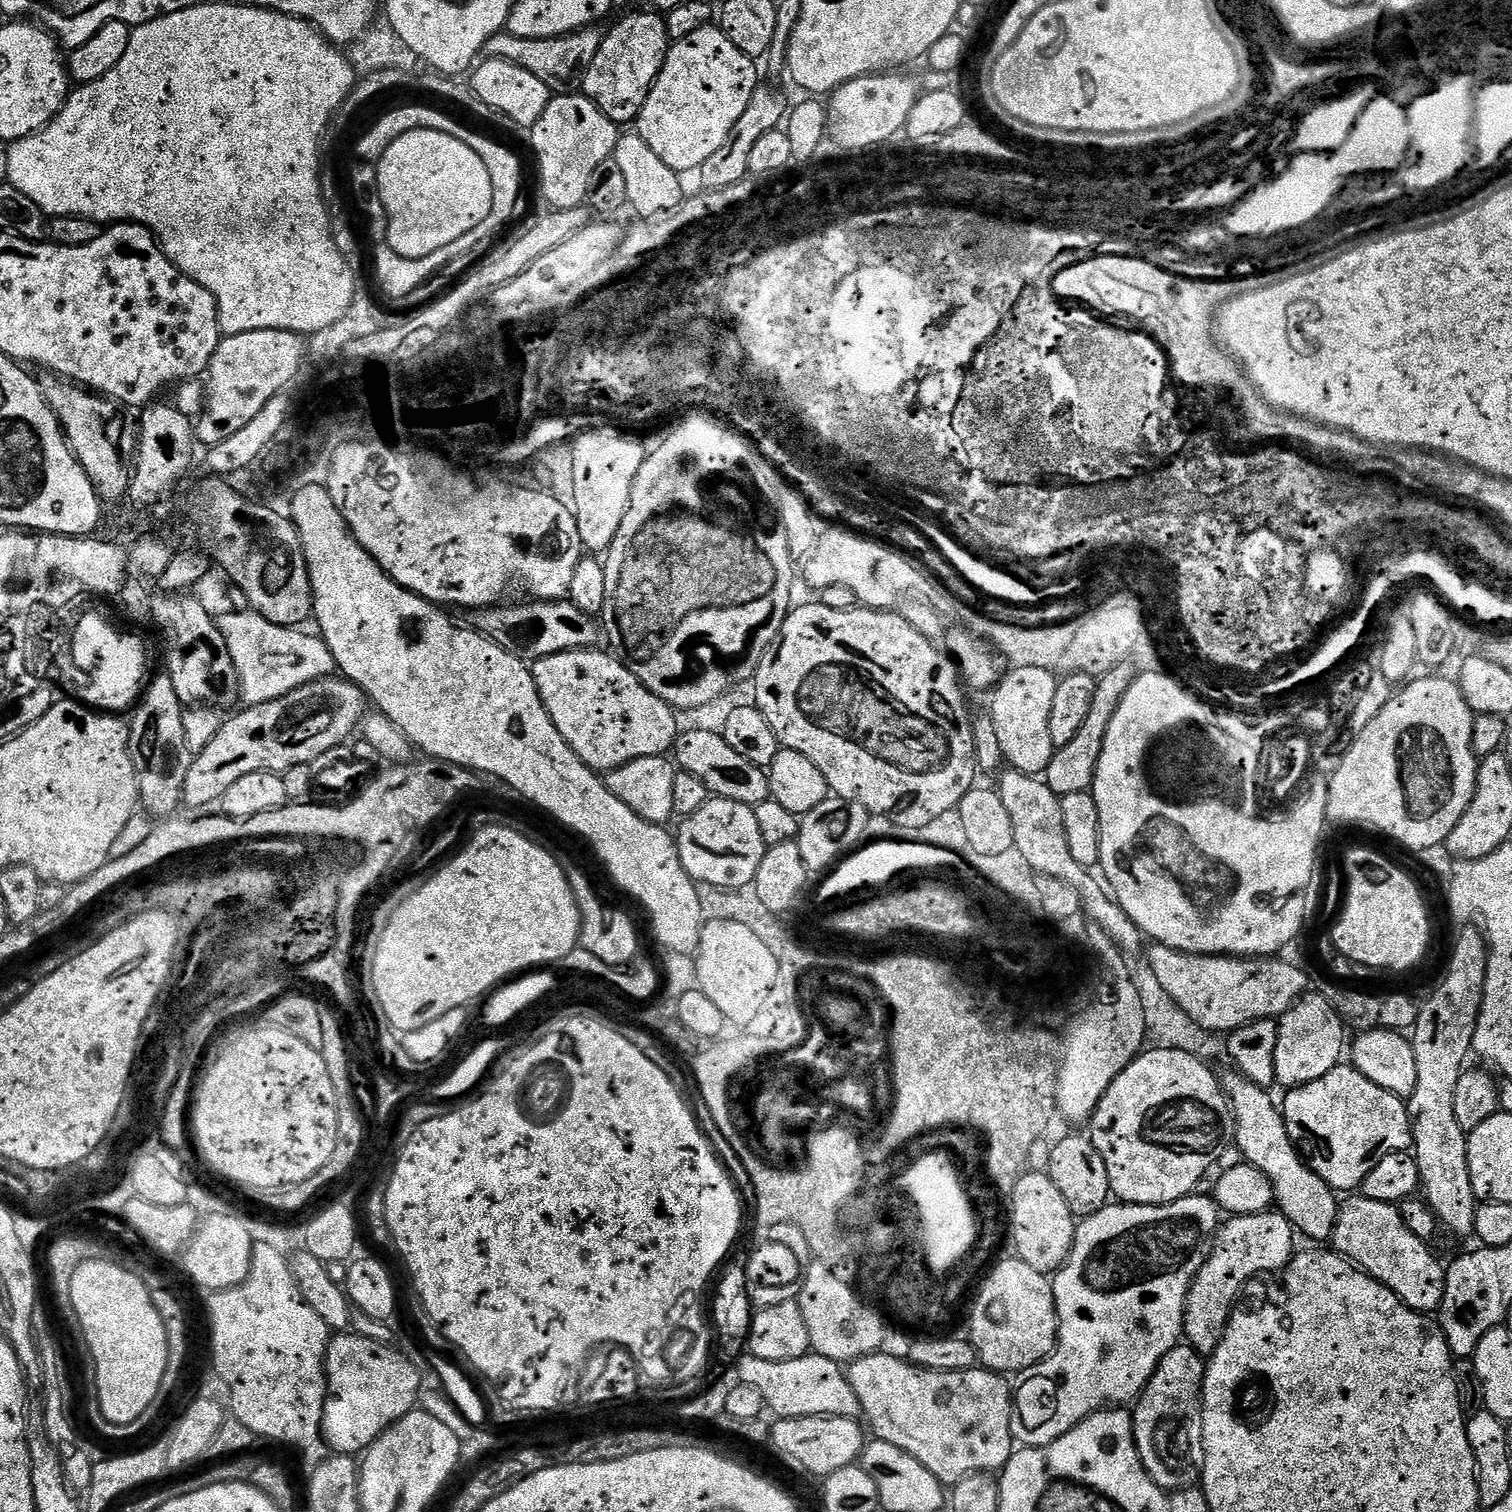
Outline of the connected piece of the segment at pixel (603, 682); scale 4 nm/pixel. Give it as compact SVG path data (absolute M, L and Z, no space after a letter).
M600 651L563 652L537 660L531 665L536 689L554 726L558 726L558 734L566 738L566 742L576 751L578 758L582 758L584 765L597 774L610 773L638 758L671 753L678 735L677 713L672 705L646 690L646 686L642 686L636 675L615 655Z

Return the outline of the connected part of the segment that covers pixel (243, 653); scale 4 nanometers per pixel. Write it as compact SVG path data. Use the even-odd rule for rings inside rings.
M235 610L232 613L228 613L225 616L219 617L218 623L220 625L220 633L222 638L226 638L226 646L230 650L230 658L234 658L234 666L236 667L236 673L240 676L240 696L245 705L251 706L253 704L261 704L262 702L270 702L274 698L282 698L290 694L296 688L306 686L310 682L320 680L324 676L331 676L337 671L336 660L332 656L332 651L328 648L328 645L324 643L323 639L319 635L304 632L308 630L301 630L299 627L284 628L281 624L275 624L270 622L265 616L259 616L258 613L251 610Z

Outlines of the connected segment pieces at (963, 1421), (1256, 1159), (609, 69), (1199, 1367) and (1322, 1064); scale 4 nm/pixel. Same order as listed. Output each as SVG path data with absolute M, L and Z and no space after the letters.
M884 1350L876 1351L871 1355L853 1360L846 1372L849 1384L853 1387L854 1394L858 1396L858 1402L861 1403L863 1415L872 1423L872 1428L876 1431L873 1433L879 1439L885 1440L886 1442L894 1442L894 1446L898 1446L902 1450L906 1450L906 1454L918 1458L918 1462L922 1462L922 1466L926 1466L926 1470L930 1470L930 1474L934 1474L934 1478L938 1478L940 1483L945 1486L955 1486L958 1481L965 1480L968 1476L992 1474L997 1470L1003 1469L1014 1451L1014 1437L1012 1435L1012 1426L1014 1423L1014 1392L1011 1387L1008 1389L1008 1384L1004 1381L1007 1379L1001 1373L990 1372L983 1366L977 1366L965 1372L939 1372L938 1370L930 1370L929 1368L918 1368L907 1359L901 1358L899 1360L898 1357L887 1356L886 1353L887 1351Z
M1235 1070L1223 1073L1222 1083L1232 1105L1232 1115L1236 1117L1234 1144L1237 1149L1240 1147L1244 1155L1241 1157L1266 1174L1272 1183L1275 1207L1284 1213L1301 1237L1327 1241L1336 1229L1336 1215L1340 1213L1337 1193L1302 1159L1297 1145L1288 1137L1283 1111L1272 1105L1272 1096L1268 1093L1271 1091Z
M636 12L618 21L601 39L598 54L582 77L583 95L589 96L616 125L635 121L662 70L669 47L668 26L663 15Z
M1181 1342L1158 1362L1150 1382L1135 1401L1132 1425L1136 1449L1149 1478L1159 1488L1190 1488L1201 1479L1201 1465L1192 1464L1192 1435L1197 1435L1202 1424L1205 1367L1205 1357L1194 1351L1191 1344Z
M1303 995L1278 1020L1278 1046L1274 1046L1276 1084L1291 1090L1330 1074L1341 1063L1340 1055L1346 1052L1344 1032L1344 1021L1324 995Z

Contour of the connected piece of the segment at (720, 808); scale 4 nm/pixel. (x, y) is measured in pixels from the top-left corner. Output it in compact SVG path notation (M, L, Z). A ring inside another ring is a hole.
M712 796L704 803L702 810L690 814L681 824L684 825L681 826L680 832L675 833L676 845L682 866L691 880L710 883L714 887L725 889L744 887L755 881L758 866L762 866L766 845L762 838L762 829L758 827L758 818L753 805Z

